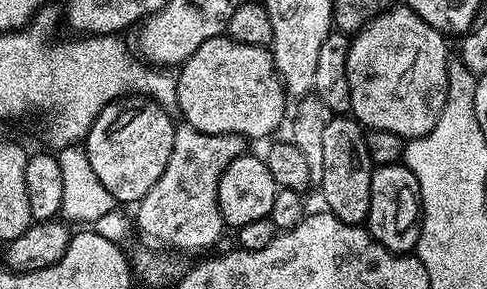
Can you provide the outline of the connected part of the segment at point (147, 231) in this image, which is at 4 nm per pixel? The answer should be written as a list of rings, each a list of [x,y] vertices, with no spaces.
[[[181,126],[173,133],[171,158],[167,158],[167,170],[159,177],[159,182],[147,190],[147,194],[135,205],[135,224],[145,236],[158,240],[161,244],[170,244],[173,248],[186,248],[189,252],[201,252],[209,248],[226,231],[227,225],[219,214],[219,178],[223,170],[240,156],[246,155],[247,141],[235,134],[203,134],[188,126]]]

